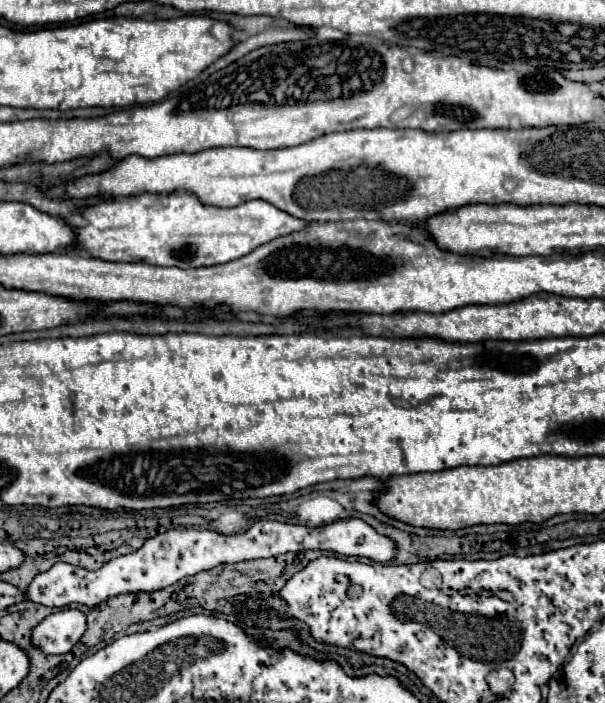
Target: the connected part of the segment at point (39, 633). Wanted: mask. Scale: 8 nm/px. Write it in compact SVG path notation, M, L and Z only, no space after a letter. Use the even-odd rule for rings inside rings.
M63 609L45 617L31 633L31 643L45 655L63 655L85 633L85 615L79 609Z

